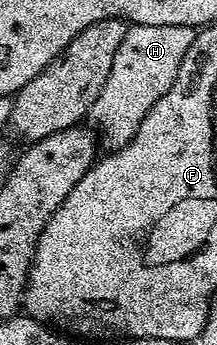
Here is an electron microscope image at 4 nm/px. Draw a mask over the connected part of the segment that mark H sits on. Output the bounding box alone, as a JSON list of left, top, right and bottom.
[91,25,198,150]

